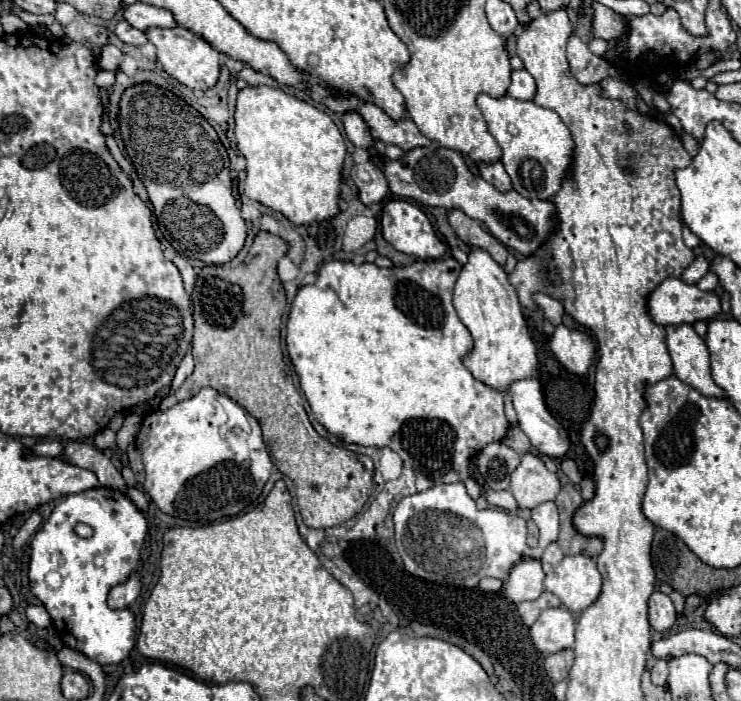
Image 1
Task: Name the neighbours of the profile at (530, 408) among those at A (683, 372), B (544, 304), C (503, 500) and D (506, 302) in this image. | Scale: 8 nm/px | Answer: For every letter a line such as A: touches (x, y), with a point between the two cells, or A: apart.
A: apart
B: apart
C: apart
D: touches (520, 379)

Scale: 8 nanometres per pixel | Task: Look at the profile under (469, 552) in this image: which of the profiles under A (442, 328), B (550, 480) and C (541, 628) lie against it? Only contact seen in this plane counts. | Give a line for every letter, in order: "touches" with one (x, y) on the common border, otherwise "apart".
A: touches (448, 483)
B: touches (542, 503)
C: apart

